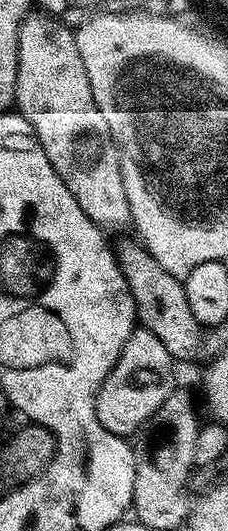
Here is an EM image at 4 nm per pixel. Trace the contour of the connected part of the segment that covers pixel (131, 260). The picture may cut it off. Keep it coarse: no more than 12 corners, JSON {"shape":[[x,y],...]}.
{"shape":[[137,238],[113,253],[137,322],[175,361],[204,347],[185,282]]}

